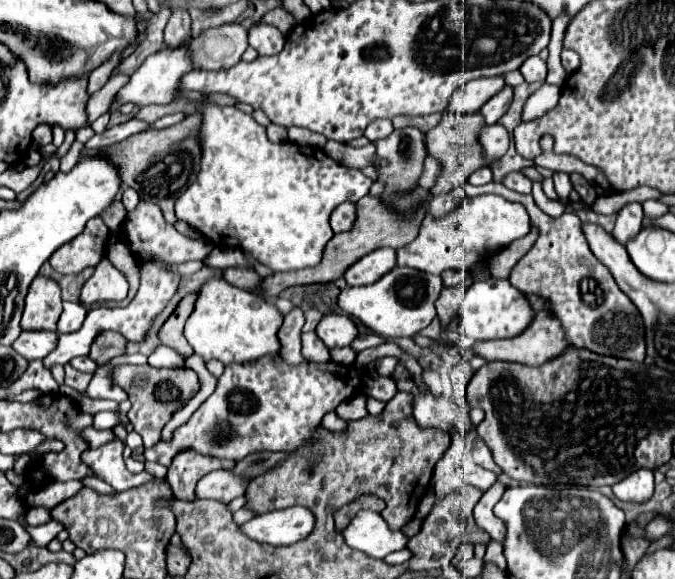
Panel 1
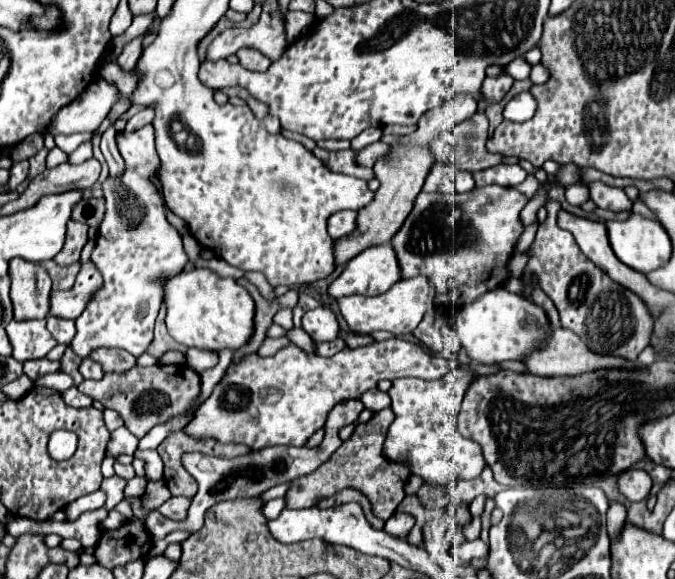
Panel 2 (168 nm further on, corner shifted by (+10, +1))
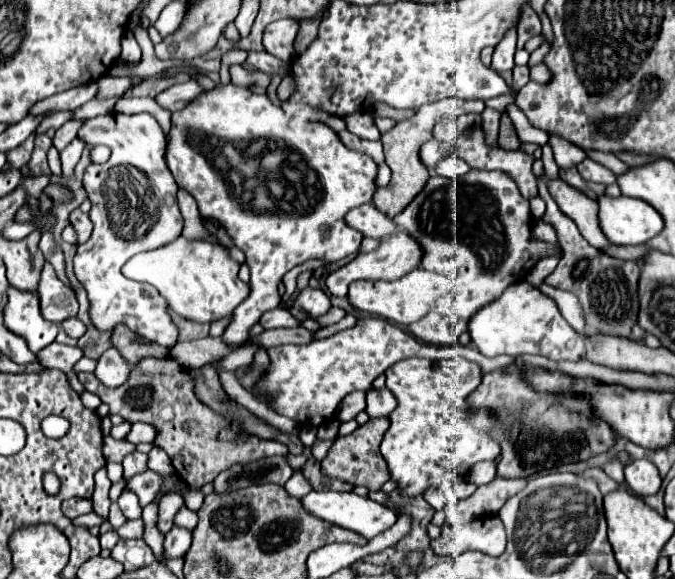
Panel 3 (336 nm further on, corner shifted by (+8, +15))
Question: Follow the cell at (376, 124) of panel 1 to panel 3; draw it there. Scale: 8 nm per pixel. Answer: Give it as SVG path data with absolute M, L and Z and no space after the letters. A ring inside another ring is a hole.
M355 113L355 117L347 117L347 129L361 139L379 139L379 131L375 127L375 119L369 113Z

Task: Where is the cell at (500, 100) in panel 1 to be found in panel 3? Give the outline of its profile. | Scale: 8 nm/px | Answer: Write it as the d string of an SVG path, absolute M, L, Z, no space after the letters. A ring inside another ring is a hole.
M507 33L507 37L495 47L491 67L493 67L497 73L501 73L501 71L511 71L511 69L515 67L515 63L513 63L515 43L517 43L517 33Z

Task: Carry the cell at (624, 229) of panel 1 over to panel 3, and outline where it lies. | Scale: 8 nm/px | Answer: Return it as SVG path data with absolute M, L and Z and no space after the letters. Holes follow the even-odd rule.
M587 157L587 161L583 161L583 163L577 165L577 171L581 173L581 177L583 177L585 181L603 183L603 185L613 185L613 183L617 183L617 177L615 177L613 171L609 171L607 167L603 167L601 163L597 163L597 161L589 159L589 157Z

